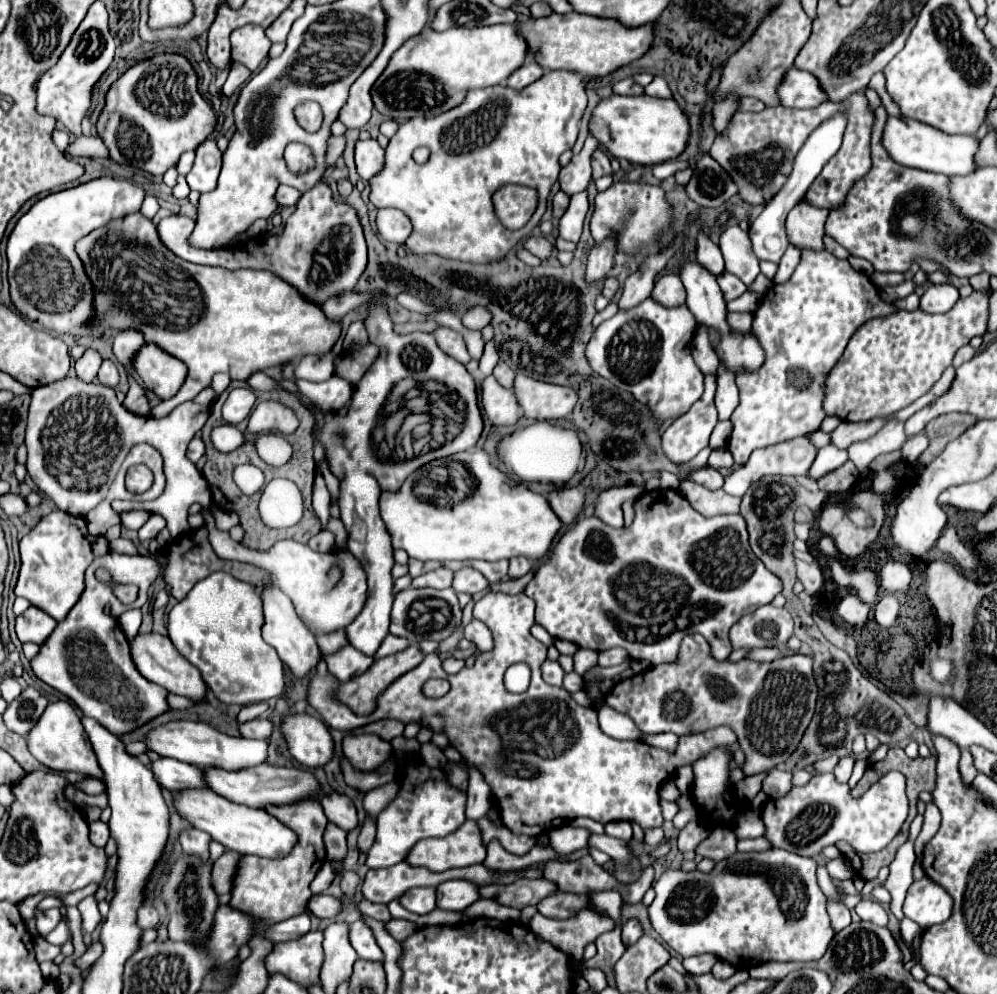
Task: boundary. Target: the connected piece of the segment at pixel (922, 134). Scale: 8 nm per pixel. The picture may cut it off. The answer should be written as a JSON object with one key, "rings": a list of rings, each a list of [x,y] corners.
{"rings":[[[889,117],[883,133],[883,145],[889,151],[891,159],[907,167],[943,173],[947,177],[963,177],[967,173],[975,173],[975,153],[979,149],[979,143],[981,139],[977,139],[975,135],[947,135],[935,127],[923,125],[907,117]]]}

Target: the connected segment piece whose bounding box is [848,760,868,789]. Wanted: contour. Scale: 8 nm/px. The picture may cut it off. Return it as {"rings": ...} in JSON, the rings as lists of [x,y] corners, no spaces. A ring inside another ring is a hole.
{"rings":[[[858,760],[854,764],[852,775],[848,781],[848,785],[851,787],[851,789],[853,789],[853,787],[855,787],[857,782],[863,777],[866,769],[868,767],[868,764],[866,762],[868,762],[868,761],[867,760]]]}

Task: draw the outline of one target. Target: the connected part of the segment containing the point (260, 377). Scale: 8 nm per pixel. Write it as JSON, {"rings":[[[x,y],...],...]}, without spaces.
{"rings":[[[253,373],[249,379],[247,379],[249,387],[255,389],[255,391],[277,391],[279,385],[275,379],[271,379],[269,375],[265,373]]]}

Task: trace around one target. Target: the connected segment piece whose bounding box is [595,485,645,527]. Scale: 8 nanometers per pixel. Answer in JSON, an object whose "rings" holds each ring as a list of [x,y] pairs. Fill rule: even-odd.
{"rings":[[[627,485],[627,487],[613,487],[613,489],[607,489],[599,495],[597,499],[597,509],[595,509],[595,515],[599,519],[603,519],[607,525],[611,527],[623,527],[625,521],[623,521],[623,511],[621,511],[621,503],[625,499],[631,499],[631,497],[637,497],[637,495],[643,495],[643,487],[637,487],[637,485]]]}

